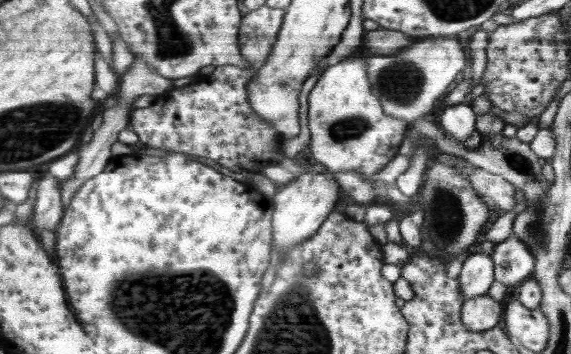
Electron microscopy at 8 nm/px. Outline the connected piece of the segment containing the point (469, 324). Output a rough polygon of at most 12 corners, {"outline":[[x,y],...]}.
{"outline":[[488,294],[468,299],[464,325],[473,332],[498,326],[504,306]]}

